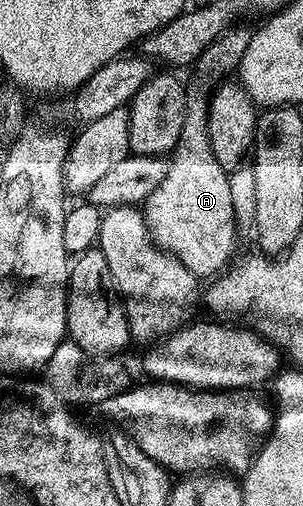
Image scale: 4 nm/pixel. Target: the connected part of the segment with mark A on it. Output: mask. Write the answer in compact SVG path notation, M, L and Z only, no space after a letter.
M238 22L232 28L224 28L199 54L194 74L185 84L185 121L179 134L179 142L173 147L171 160L177 163L177 169L169 166L166 177L155 190L151 191L143 203L145 221L153 241L169 252L191 274L199 278L216 277L226 271L233 247L239 241L237 223L233 217L231 206L231 182L226 165L215 158L209 141L209 97L213 89L226 78L238 71L243 54L247 54L247 46L253 38L253 32L244 28L244 23Z

